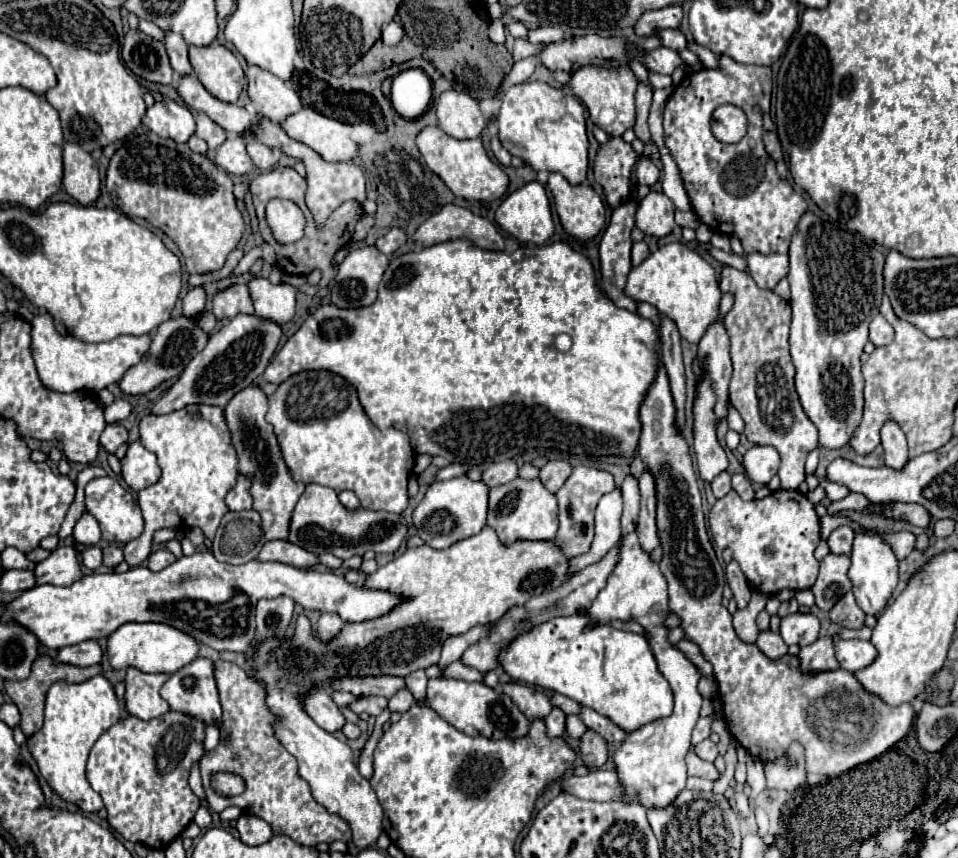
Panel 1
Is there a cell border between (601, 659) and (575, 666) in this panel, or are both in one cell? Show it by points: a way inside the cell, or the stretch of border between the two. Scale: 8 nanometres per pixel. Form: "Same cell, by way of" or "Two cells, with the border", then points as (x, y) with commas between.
Same cell, by way of (586, 653)

